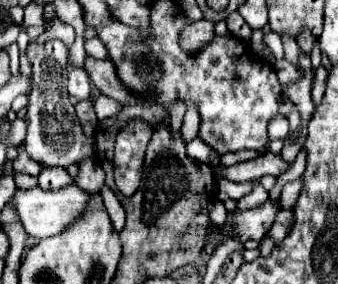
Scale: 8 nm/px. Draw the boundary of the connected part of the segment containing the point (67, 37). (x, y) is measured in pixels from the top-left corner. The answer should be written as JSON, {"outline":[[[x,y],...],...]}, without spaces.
{"outline":[[[57,16],[52,20],[52,28],[54,32],[46,32],[40,36],[40,40],[37,40],[38,43],[46,43],[49,40],[59,39],[63,43],[70,47],[75,40],[75,31],[71,25],[63,23]]]}

